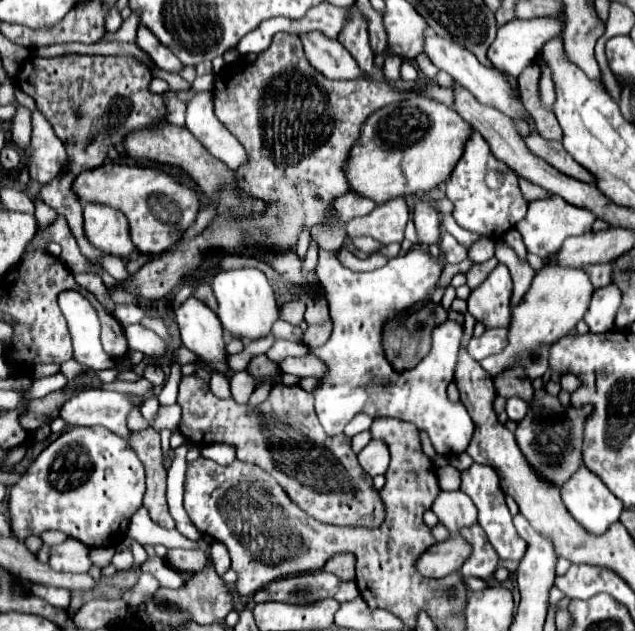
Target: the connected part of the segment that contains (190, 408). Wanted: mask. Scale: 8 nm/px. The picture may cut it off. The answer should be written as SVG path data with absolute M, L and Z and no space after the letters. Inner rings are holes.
M187 376L179 386L177 404L183 410L179 432L187 442L197 446L209 446L213 442L231 444L239 460L267 470L311 518L337 526L381 524L383 502L373 488L371 476L359 466L351 450L351 440L345 434L327 438L313 410L313 396L299 386L273 388L263 404L251 408L235 400L221 400L209 390L205 380Z

